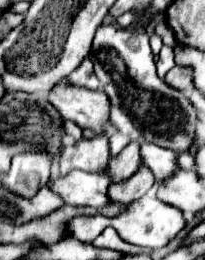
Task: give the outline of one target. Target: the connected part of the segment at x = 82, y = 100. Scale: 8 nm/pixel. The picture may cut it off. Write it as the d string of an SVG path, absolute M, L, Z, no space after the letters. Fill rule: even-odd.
M61 80L49 94L49 102L63 118L77 122L81 128L91 128L101 134L111 118L109 96L103 90L85 90Z

